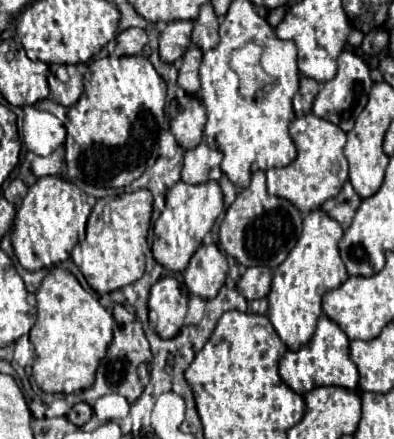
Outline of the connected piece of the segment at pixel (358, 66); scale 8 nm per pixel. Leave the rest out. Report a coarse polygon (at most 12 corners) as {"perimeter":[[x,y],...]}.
{"perimeter":[[352,50],[338,56],[338,74],[320,86],[312,112],[352,130],[372,78]]}

